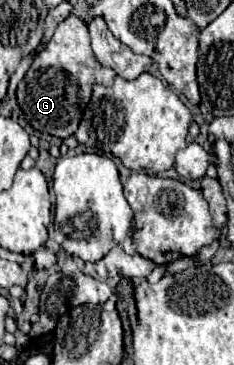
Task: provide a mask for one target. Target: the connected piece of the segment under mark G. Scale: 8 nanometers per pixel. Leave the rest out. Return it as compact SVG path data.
M69 16L57 26L51 42L35 56L29 72L19 82L17 102L25 114L25 120L35 130L65 140L75 134L83 110L91 100L93 84L111 86L113 78L115 72L111 68L101 66L93 56L87 24L81 18Z

